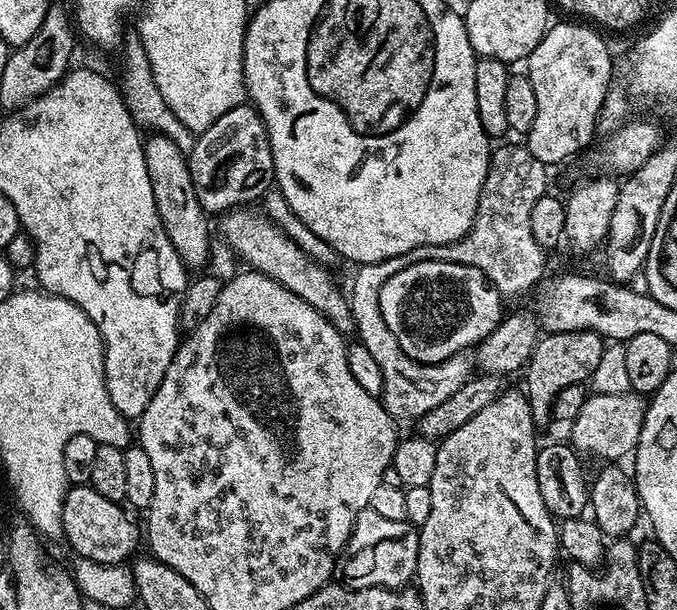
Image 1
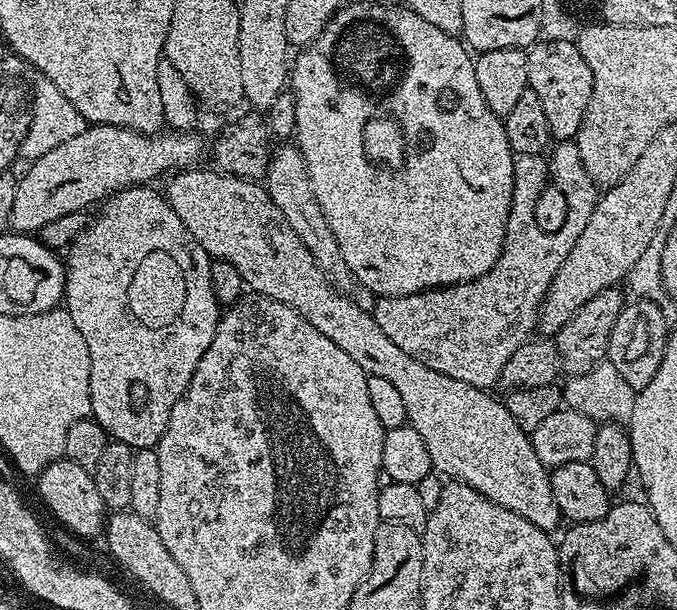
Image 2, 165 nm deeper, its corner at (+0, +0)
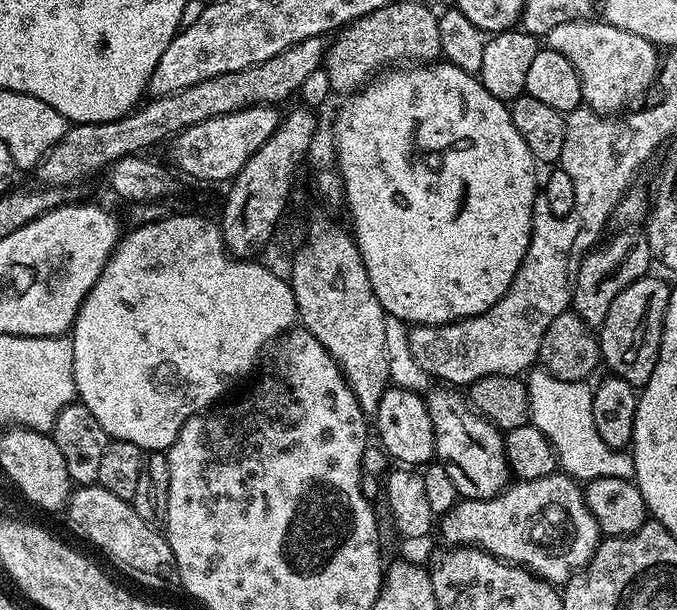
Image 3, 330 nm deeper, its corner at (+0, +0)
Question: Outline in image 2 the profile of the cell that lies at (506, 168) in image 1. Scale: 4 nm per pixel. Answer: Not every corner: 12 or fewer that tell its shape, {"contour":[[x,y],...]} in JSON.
{"contour":[[560,142],[562,230],[534,222],[545,157],[516,156],[482,278],[379,297],[382,334],[458,382],[499,385],[537,331],[598,185]]}

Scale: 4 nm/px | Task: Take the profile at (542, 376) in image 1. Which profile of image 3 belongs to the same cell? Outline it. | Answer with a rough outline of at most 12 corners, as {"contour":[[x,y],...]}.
{"contour":[[620,230],[580,263],[570,308],[593,330],[653,267],[647,235]]}

